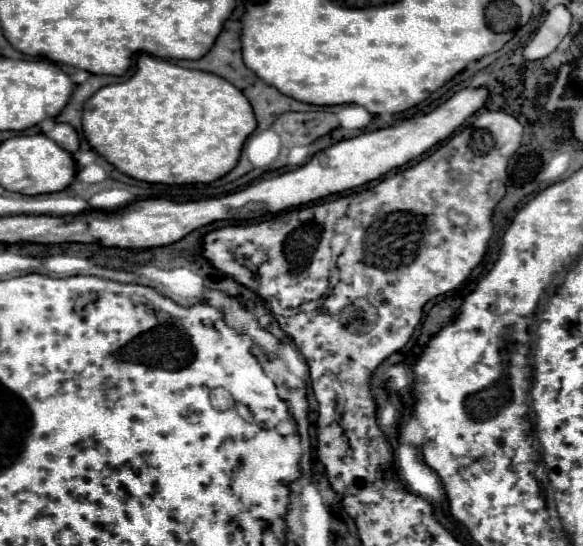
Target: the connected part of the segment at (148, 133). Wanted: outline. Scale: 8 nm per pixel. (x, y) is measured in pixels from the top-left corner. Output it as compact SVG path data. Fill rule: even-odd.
M140 53L136 73L122 83L98 89L86 103L82 115L82 131L90 147L112 163L120 173L148 183L188 185L212 183L232 171L240 159L246 137L256 129L254 111L240 89L226 79L188 69L166 59Z

